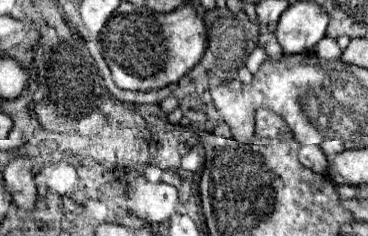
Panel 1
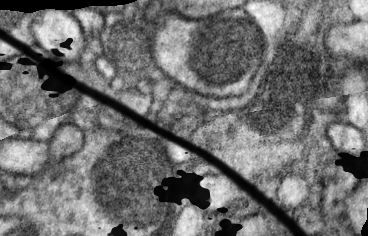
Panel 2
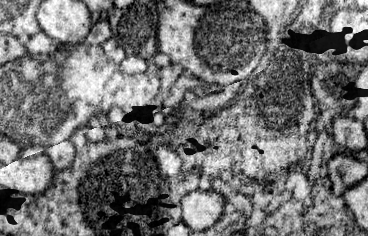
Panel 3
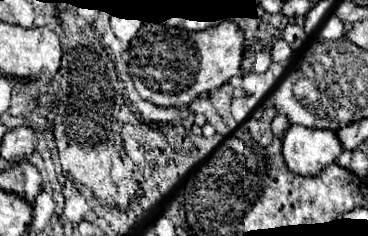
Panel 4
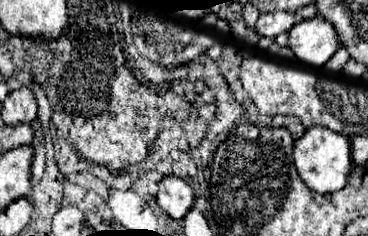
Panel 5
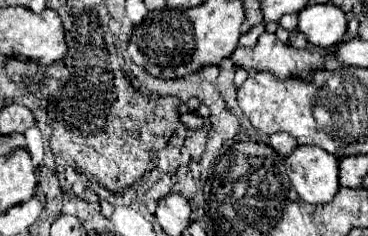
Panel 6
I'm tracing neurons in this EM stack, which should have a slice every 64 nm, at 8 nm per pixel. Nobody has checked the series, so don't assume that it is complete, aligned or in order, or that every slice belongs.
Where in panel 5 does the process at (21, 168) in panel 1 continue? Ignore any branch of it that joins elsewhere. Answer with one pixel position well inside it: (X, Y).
(6, 139)

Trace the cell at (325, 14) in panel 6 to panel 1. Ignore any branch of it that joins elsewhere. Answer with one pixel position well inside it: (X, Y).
(300, 28)

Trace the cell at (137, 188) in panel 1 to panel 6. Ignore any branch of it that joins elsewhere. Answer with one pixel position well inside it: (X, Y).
(174, 212)

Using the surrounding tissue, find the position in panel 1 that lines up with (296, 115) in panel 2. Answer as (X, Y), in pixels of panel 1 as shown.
(41, 103)

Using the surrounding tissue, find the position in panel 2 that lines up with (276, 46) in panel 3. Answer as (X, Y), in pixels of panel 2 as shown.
(270, 57)

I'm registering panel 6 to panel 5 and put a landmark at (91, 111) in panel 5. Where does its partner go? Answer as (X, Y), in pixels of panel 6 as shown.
(86, 126)

